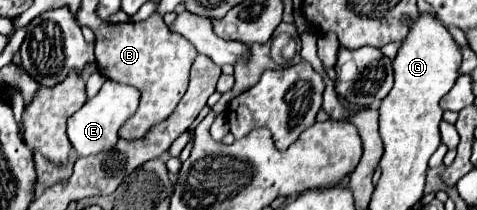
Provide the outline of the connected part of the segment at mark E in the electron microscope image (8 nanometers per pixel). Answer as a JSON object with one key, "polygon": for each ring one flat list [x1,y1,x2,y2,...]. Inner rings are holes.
{"polygon":[[106,79,102,89,68,119,68,137,70,137,70,143,76,149,76,153,80,157,88,157,92,153,110,151,116,145,116,141,120,139,120,135,118,135,120,127,136,113,138,101,140,101,140,91,136,87]]}

